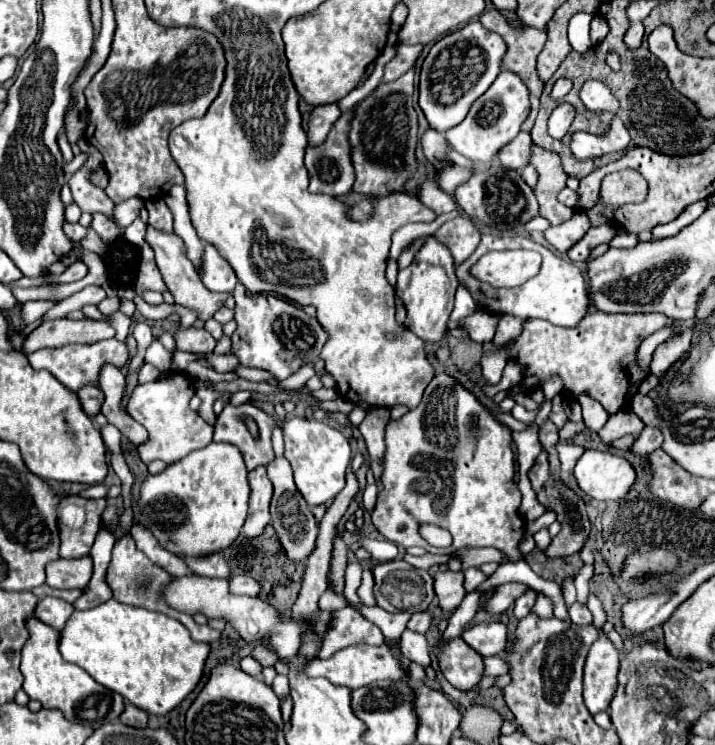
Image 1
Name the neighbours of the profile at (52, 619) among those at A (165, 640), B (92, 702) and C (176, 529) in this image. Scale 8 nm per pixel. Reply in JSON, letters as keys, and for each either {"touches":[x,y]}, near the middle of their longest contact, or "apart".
{"A":{"touches":[67,620]},"B":{"touches":[46,623]},"C":"apart"}

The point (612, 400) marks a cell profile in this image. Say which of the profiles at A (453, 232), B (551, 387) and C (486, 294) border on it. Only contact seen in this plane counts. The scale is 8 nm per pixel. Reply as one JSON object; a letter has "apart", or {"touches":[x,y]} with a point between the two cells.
{"A":"apart","B":{"touches":[558,378]},"C":{"touches":[555,324]}}

